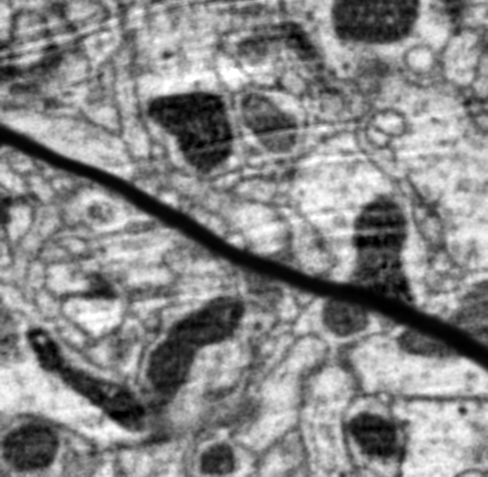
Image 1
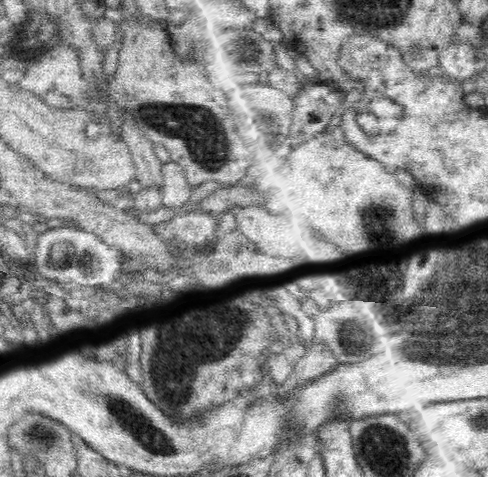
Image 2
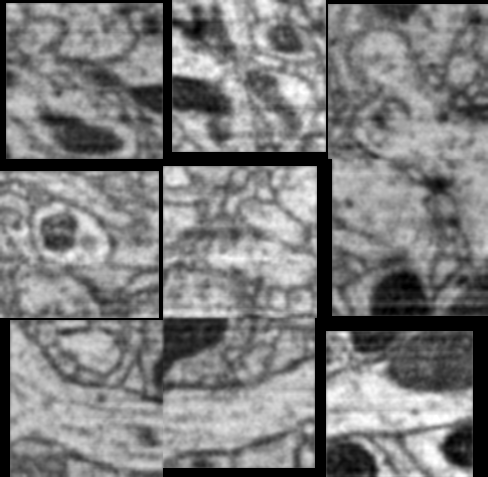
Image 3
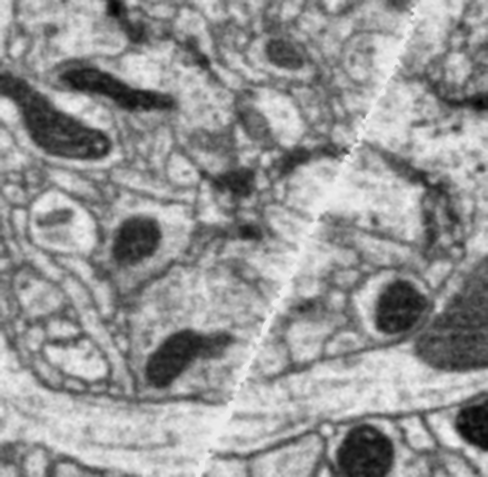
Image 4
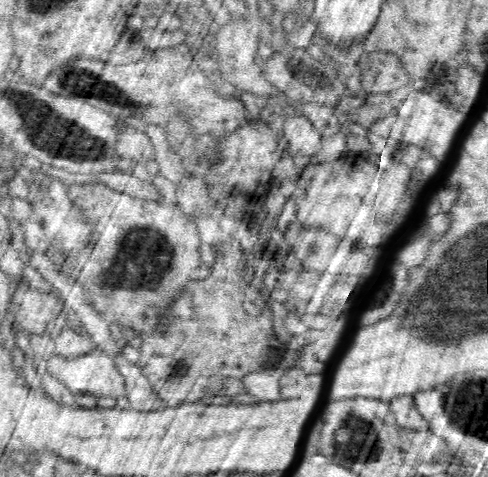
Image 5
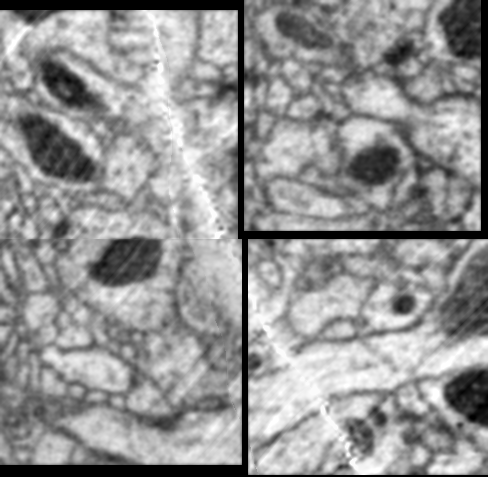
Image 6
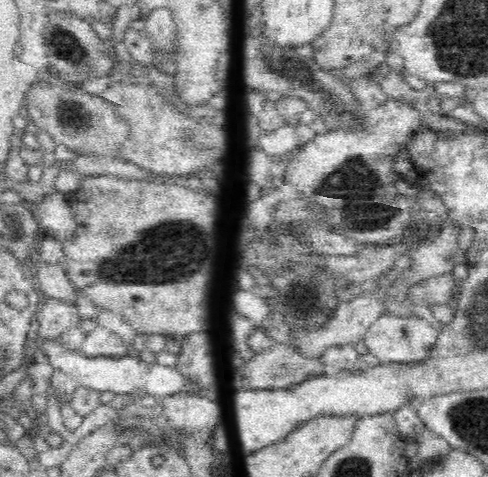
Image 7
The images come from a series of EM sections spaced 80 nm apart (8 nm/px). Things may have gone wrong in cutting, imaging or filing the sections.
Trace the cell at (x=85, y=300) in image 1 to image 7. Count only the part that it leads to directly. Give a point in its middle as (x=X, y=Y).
(x=73, y=372)

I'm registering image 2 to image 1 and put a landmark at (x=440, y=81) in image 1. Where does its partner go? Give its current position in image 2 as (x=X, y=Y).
(x=442, y=71)

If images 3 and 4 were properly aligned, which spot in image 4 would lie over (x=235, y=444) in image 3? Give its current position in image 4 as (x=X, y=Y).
(x=248, y=447)

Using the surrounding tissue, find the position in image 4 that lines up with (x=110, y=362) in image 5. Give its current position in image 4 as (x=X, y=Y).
(x=99, y=352)

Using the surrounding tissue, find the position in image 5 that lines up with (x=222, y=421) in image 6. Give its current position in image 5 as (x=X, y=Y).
(x=227, y=417)

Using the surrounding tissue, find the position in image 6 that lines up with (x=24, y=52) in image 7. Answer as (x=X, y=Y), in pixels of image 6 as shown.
(x=10, y=77)

